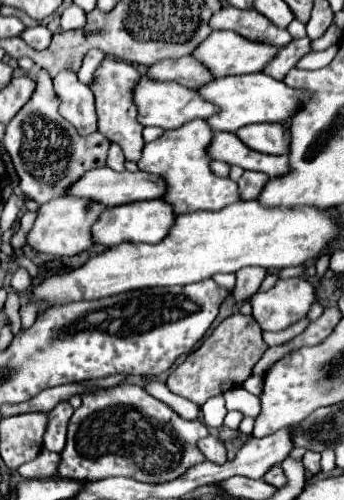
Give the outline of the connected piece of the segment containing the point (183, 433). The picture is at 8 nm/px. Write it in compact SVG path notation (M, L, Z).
M125 383L99 389L99 393L83 393L81 399L81 407L75 409L69 421L59 477L75 481L131 477L143 483L161 483L181 477L191 465L205 459L197 449L197 441L209 435L207 427L201 421L181 419L143 387Z

